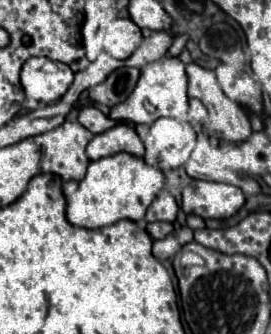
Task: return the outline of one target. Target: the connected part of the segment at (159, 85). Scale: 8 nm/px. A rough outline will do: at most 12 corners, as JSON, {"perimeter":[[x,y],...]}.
{"perimeter":[[179,58],[141,68],[135,90],[111,120],[153,124],[187,114]]}

